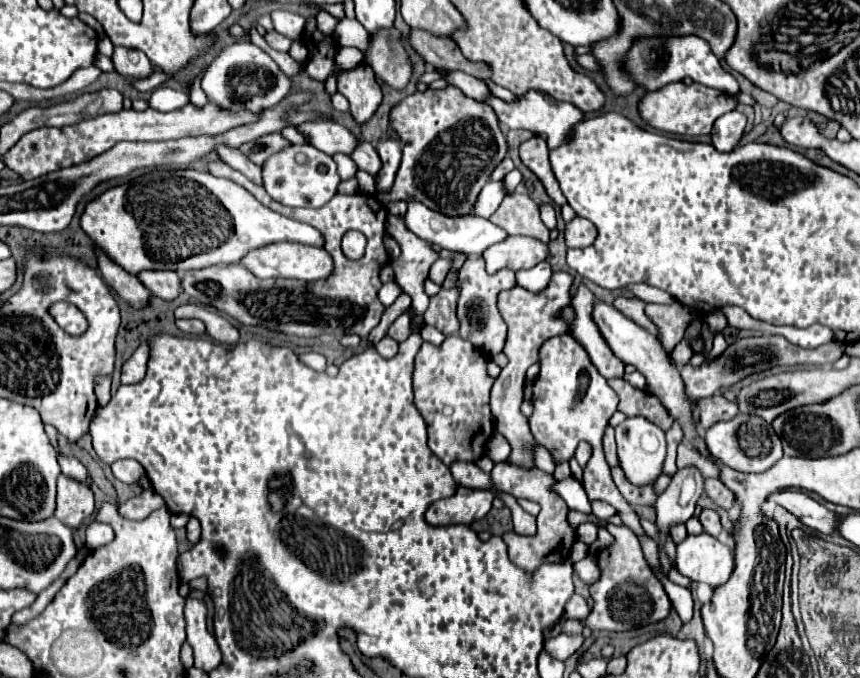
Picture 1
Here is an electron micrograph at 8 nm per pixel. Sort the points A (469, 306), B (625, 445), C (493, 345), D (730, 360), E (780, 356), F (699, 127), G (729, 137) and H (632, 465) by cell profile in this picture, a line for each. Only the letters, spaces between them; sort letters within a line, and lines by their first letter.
A C
B H
D E
F
G

